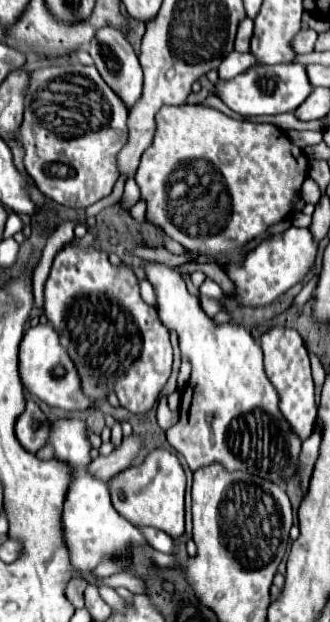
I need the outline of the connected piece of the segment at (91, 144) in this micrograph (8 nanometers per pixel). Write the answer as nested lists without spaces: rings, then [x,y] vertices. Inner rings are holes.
[[[77,58],[69,64],[33,70],[33,80],[25,88],[25,118],[19,140],[25,148],[25,168],[37,188],[51,200],[69,208],[89,208],[111,194],[119,172],[117,154],[127,142],[127,108],[119,96],[103,82],[95,66],[83,66]]]

